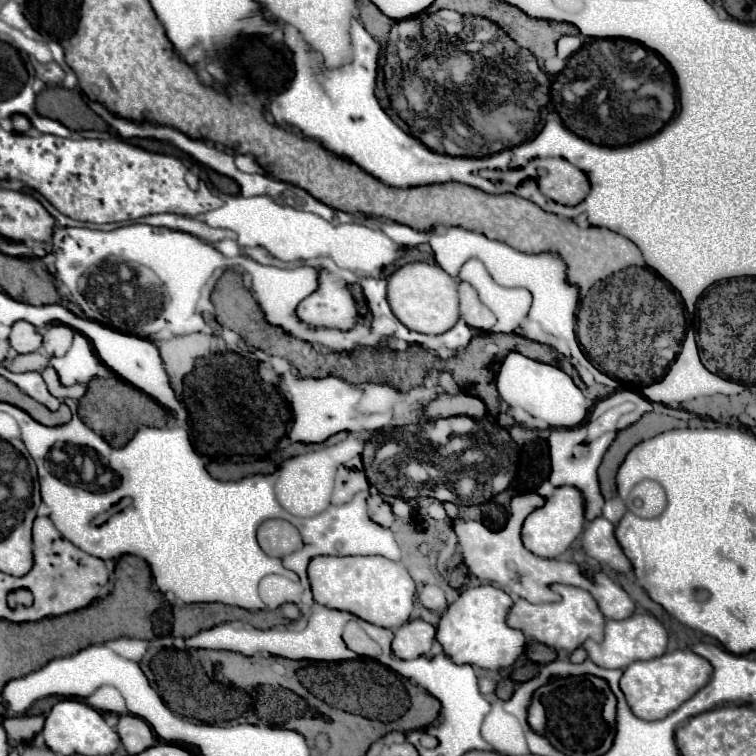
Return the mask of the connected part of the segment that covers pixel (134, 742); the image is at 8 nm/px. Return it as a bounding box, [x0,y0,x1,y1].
[116,715,158,755]

